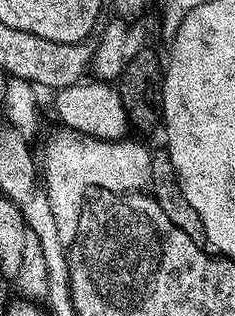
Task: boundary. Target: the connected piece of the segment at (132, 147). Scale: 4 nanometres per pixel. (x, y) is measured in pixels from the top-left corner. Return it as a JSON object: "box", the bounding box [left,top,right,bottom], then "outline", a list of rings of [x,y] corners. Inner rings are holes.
{"box":[41,128,152,246],"outline":[[[62,128],[47,143],[45,155],[41,158],[41,179],[45,194],[54,212],[55,227],[58,228],[59,241],[71,246],[77,239],[79,217],[82,207],[93,188],[102,186],[107,190],[117,192],[140,192],[149,185],[151,175],[152,152],[139,141],[131,140],[131,137],[119,141],[99,140],[97,137],[87,136],[74,129]]]}

